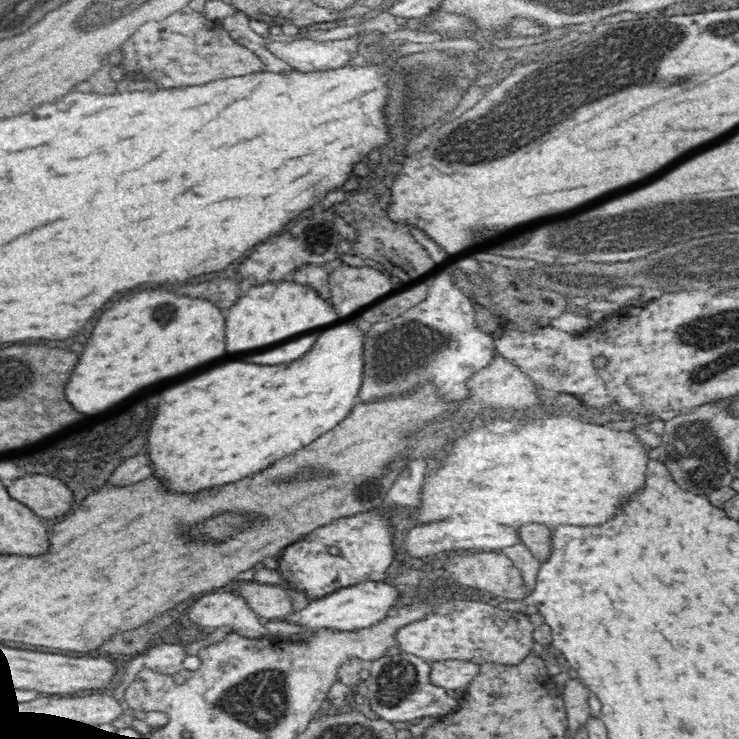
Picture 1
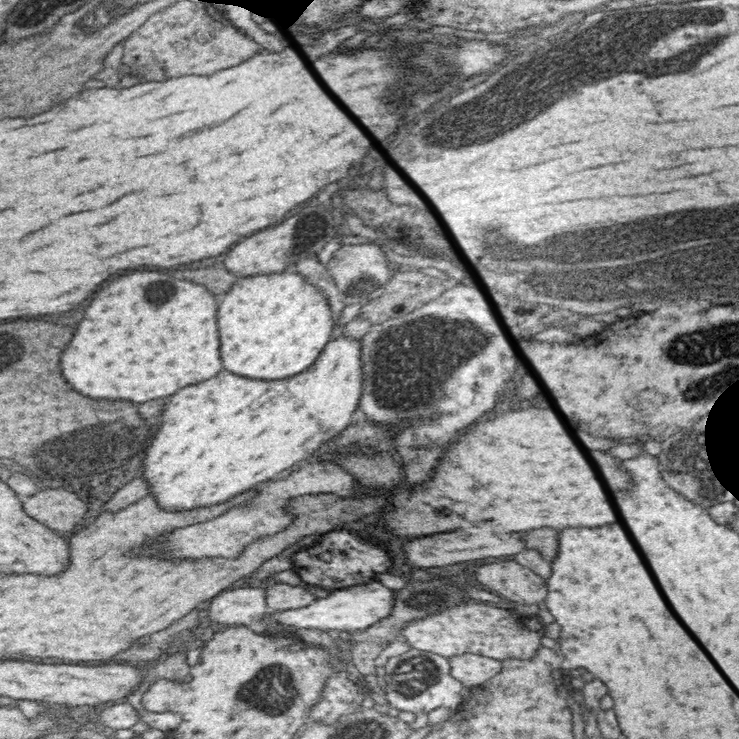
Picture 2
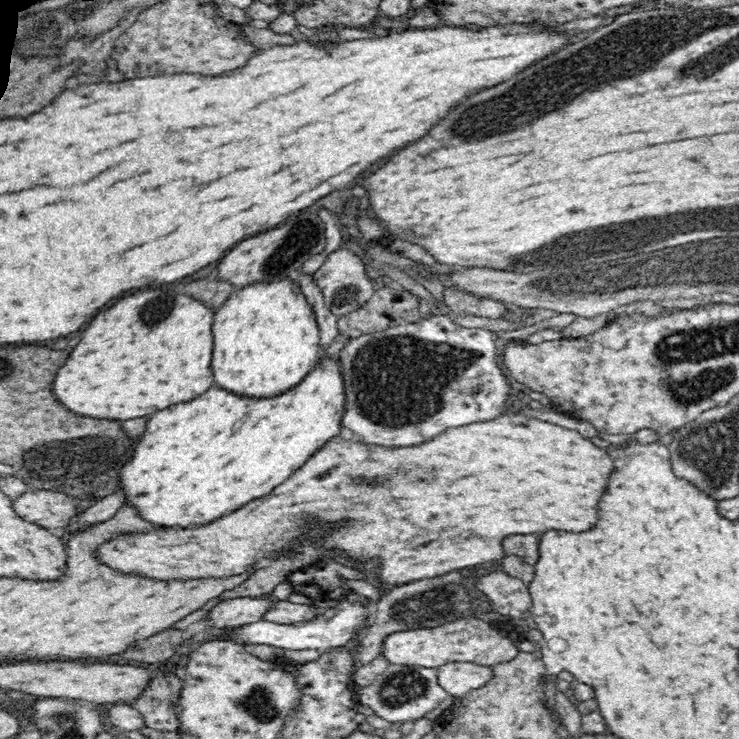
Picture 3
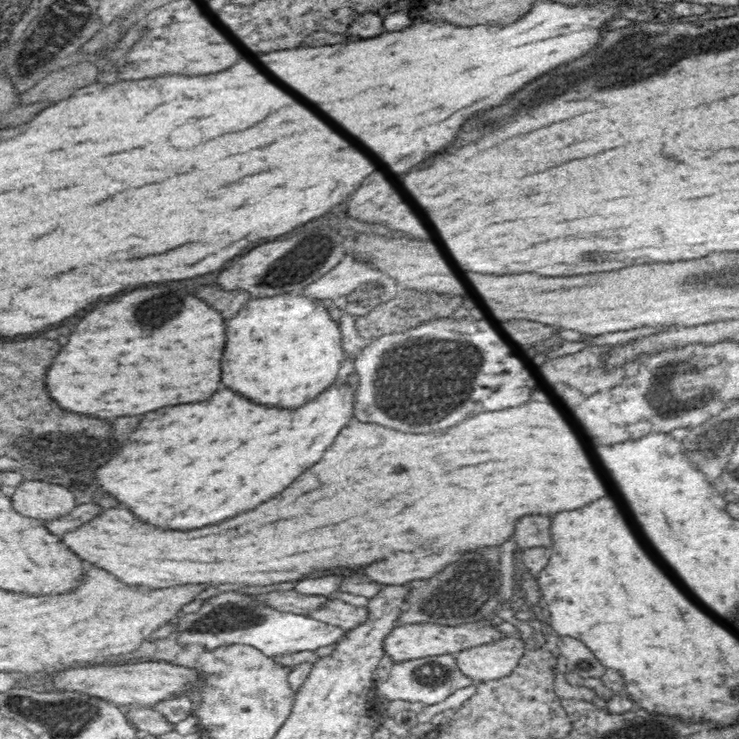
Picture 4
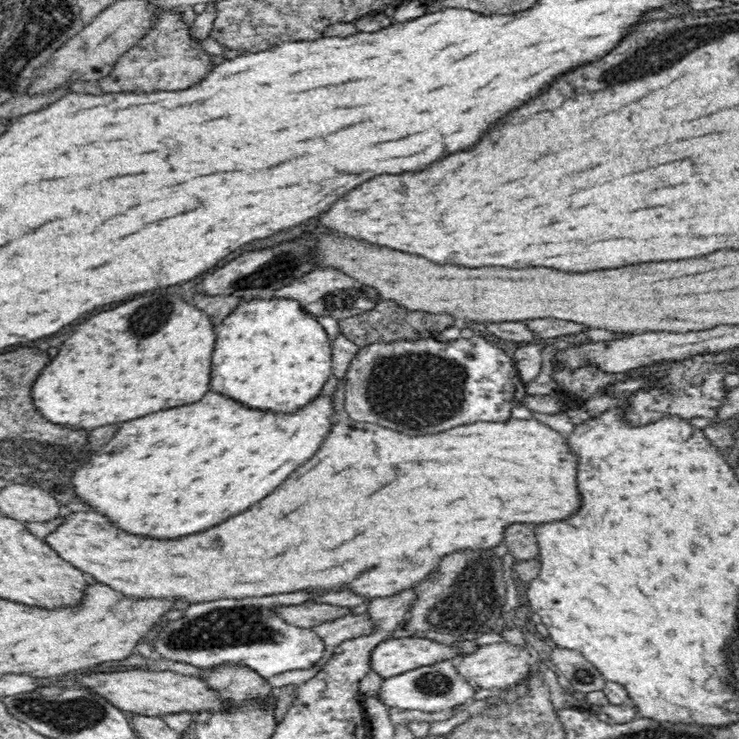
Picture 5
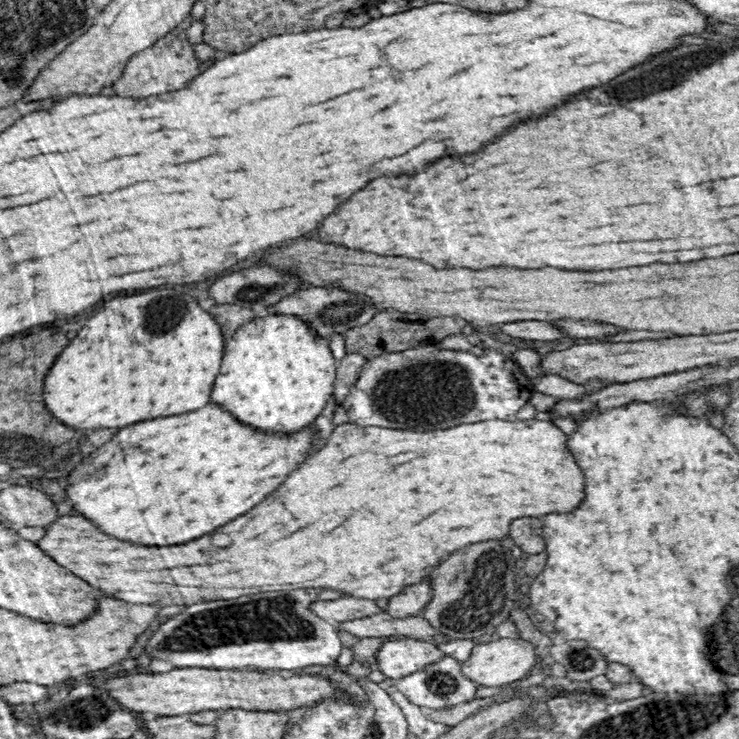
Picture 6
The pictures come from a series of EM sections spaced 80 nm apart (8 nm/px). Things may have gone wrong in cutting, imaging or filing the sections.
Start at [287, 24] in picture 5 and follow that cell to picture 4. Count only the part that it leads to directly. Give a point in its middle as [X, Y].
[331, 4]

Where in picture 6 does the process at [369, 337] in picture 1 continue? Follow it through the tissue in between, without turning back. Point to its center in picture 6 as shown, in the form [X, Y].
[419, 389]

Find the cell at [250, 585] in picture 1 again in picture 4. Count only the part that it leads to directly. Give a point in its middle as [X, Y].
[335, 613]

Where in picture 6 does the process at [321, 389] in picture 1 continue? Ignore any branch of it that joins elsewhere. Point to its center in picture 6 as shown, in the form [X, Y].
[163, 482]

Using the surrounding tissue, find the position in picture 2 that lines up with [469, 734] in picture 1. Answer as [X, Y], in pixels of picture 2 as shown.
[483, 732]

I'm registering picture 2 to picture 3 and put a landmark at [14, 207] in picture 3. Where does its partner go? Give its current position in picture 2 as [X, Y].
[17, 194]

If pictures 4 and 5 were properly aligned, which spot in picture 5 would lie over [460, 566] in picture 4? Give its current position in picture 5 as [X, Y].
[453, 575]

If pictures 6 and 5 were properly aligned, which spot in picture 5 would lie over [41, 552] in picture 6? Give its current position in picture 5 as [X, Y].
[43, 546]

